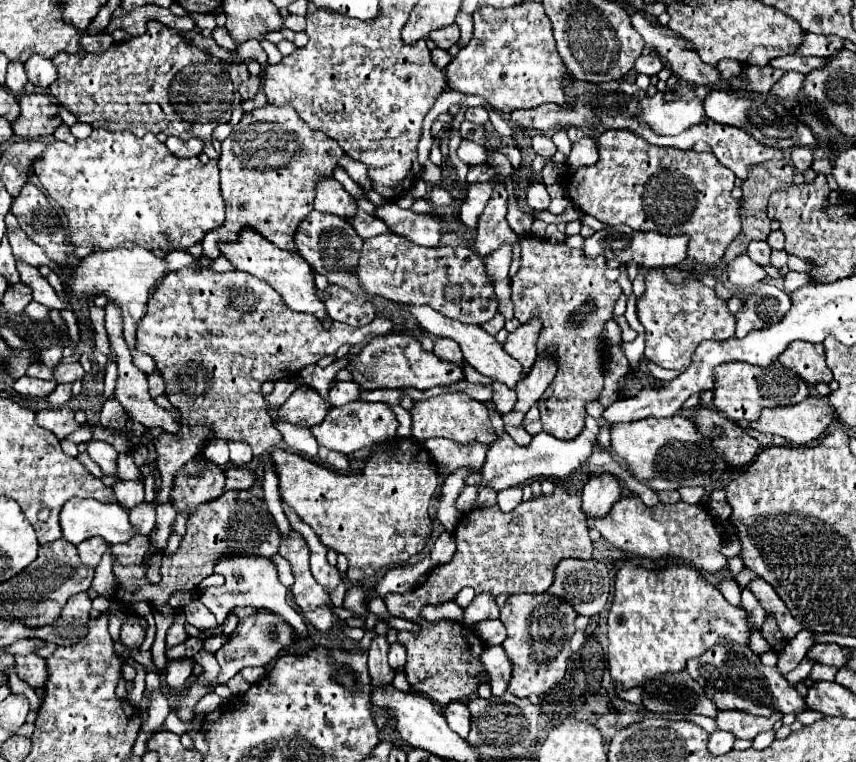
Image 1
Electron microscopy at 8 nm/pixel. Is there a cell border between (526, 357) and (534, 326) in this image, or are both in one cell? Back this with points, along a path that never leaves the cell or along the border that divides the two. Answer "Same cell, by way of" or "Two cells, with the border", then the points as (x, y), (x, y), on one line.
Same cell, by way of (527, 342)

